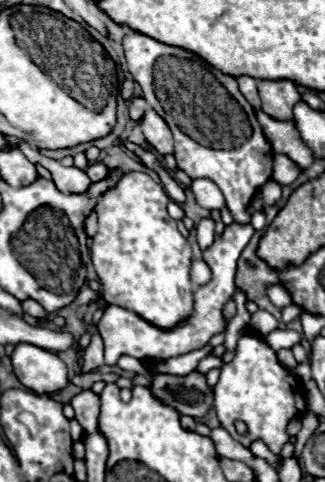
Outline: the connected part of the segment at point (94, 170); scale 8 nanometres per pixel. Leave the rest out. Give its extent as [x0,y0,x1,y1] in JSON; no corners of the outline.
[86,162,110,182]

